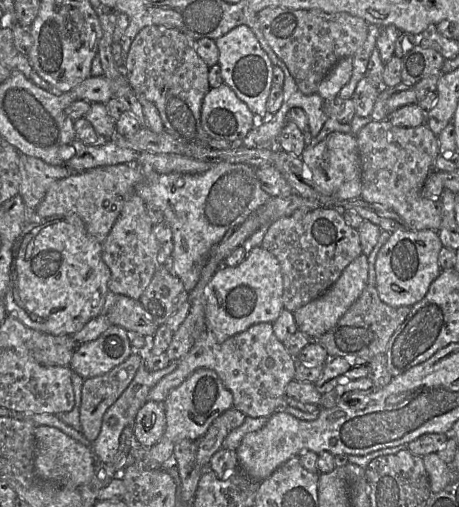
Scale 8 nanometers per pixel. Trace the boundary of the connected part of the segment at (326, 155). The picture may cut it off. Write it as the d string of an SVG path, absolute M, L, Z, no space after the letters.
M332 132L313 146L306 146L302 155L306 169L319 191L340 200L361 196L361 162L356 137L351 133Z

